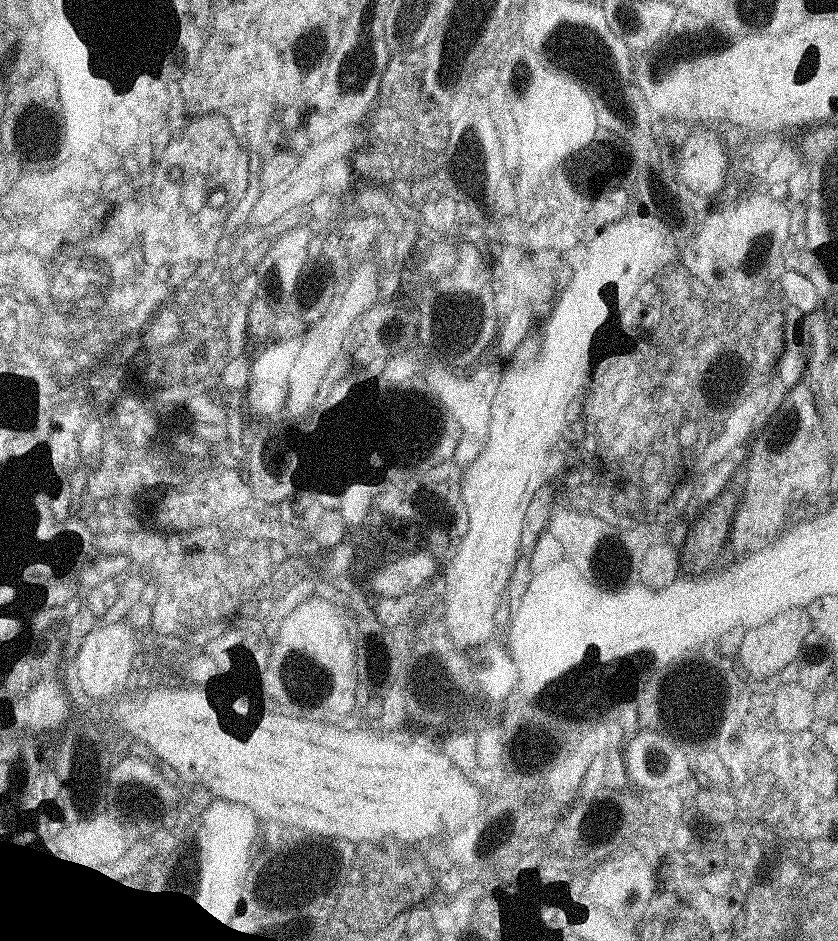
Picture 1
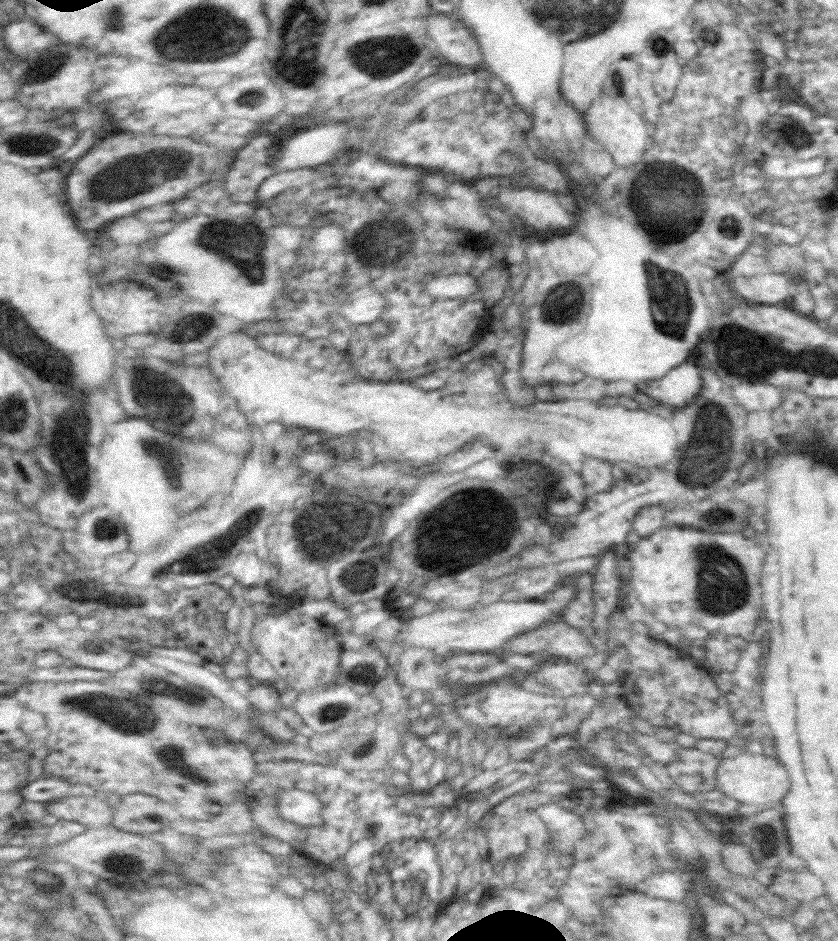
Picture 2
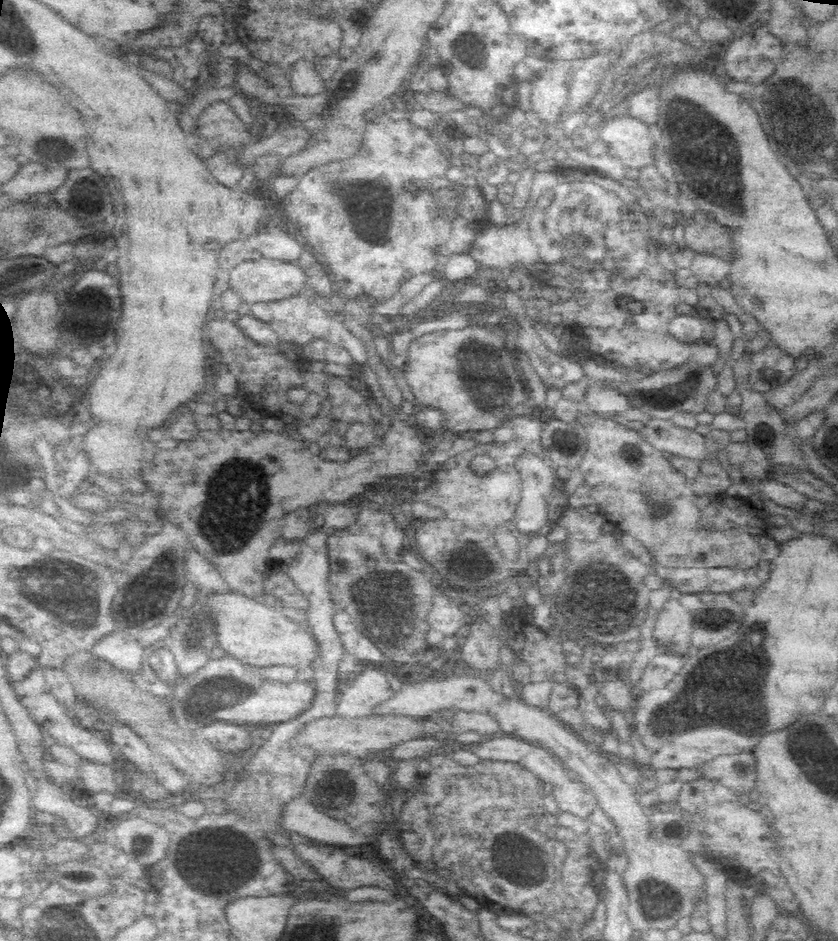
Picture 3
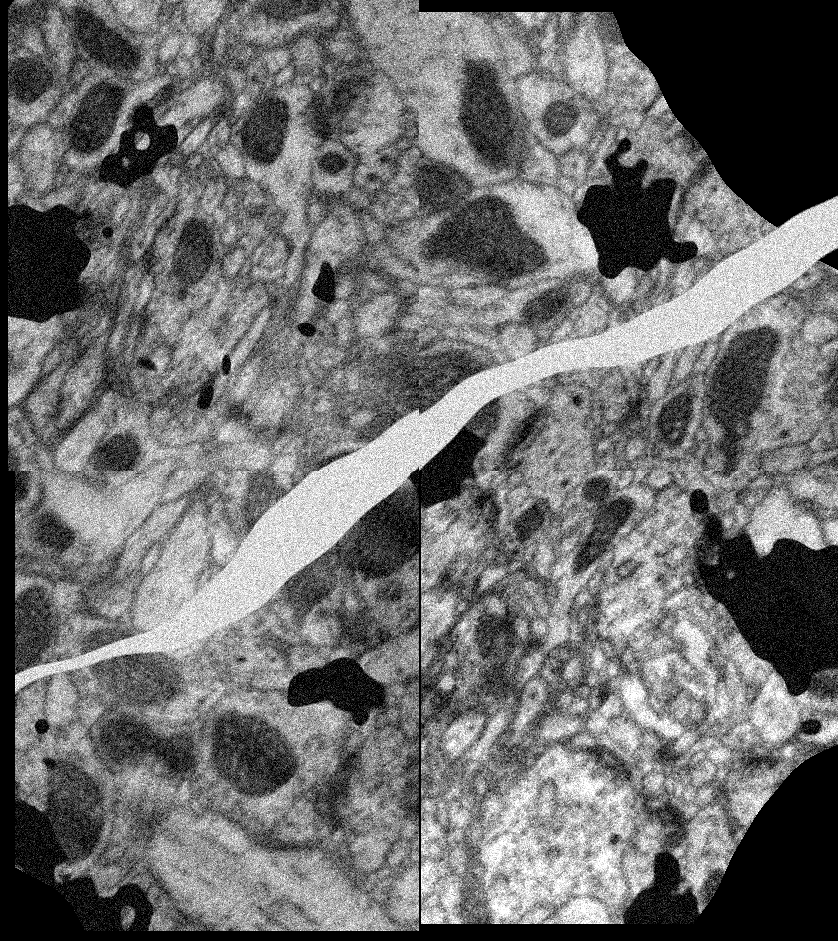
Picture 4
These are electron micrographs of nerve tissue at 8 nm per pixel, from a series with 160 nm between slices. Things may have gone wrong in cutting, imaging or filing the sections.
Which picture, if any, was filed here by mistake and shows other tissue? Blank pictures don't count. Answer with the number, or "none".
none

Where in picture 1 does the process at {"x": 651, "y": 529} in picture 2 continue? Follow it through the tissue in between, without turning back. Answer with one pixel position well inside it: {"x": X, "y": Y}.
{"x": 389, "y": 612}

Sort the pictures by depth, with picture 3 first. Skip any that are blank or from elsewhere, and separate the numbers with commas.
3, 4, 2, 1

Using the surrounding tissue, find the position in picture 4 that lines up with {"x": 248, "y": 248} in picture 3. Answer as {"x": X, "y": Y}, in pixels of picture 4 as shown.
{"x": 427, "y": 909}

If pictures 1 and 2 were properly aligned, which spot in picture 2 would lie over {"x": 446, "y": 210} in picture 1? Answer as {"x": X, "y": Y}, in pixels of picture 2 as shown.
{"x": 238, "y": 572}

